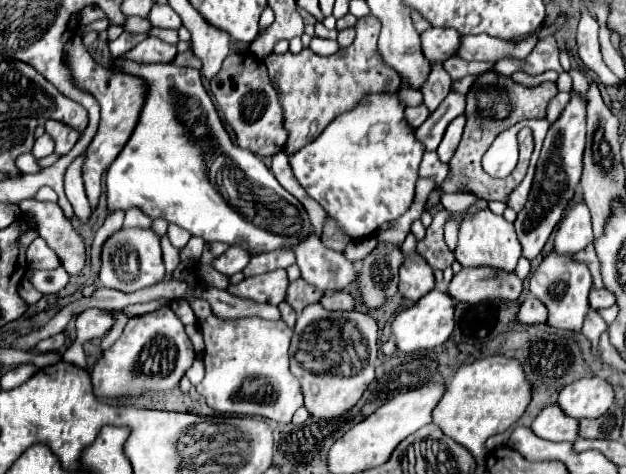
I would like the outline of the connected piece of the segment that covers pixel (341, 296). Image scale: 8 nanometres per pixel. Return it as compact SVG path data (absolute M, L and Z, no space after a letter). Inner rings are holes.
M339 291L339 293L327 293L327 295L321 297L319 303L321 303L327 311L349 311L349 309L353 309L353 305L355 305L353 297L351 297L349 293L343 293L343 291Z

